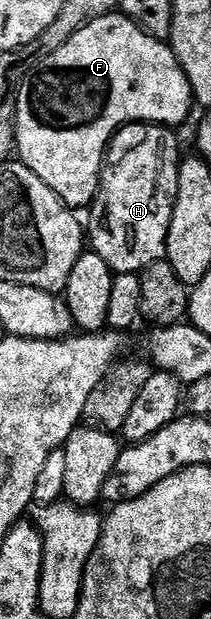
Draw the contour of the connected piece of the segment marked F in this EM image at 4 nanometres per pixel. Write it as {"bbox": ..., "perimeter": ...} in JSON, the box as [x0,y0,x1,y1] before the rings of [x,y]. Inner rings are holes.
{"bbox":[16,16,195,210],"perimeter":[[[101,16],[84,26],[60,50],[39,60],[17,85],[16,152],[71,210],[89,209],[102,181],[102,162],[115,132],[127,124],[164,124],[179,126],[190,116],[190,100],[195,94],[171,45],[152,38],[127,16]]]}

